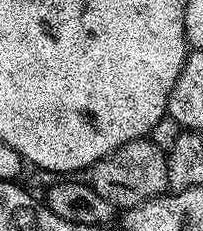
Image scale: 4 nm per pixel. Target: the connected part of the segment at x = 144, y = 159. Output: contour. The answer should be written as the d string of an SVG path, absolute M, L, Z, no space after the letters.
M150 138L134 139L94 163L89 169L89 182L91 188L101 193L101 197L105 197L105 201L112 203L116 209L136 207L168 190L167 152Z

